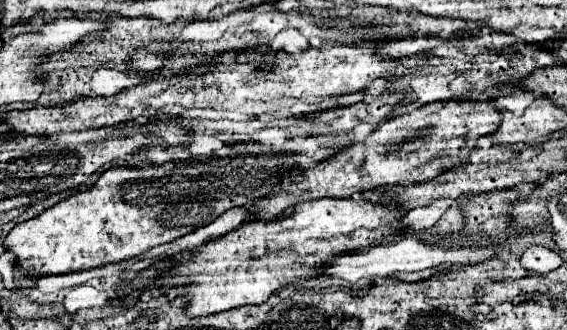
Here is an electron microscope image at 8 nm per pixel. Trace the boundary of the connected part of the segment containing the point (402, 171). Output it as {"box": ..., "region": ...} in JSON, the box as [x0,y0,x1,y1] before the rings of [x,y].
{"box":[253,100,501,218],"region":[[[443,100],[431,102],[415,108],[413,112],[385,120],[377,126],[379,138],[369,136],[363,144],[353,144],[337,152],[331,160],[303,170],[305,180],[293,184],[289,192],[279,192],[271,198],[261,198],[253,204],[259,218],[275,218],[287,208],[317,200],[317,198],[351,198],[365,190],[377,186],[411,186],[415,182],[427,182],[441,174],[463,164],[469,156],[469,150],[477,146],[477,138],[497,132],[501,124],[501,114],[491,102],[477,100]]]}

